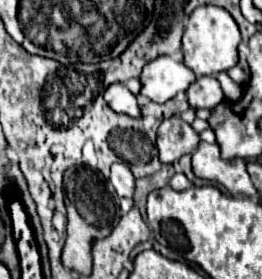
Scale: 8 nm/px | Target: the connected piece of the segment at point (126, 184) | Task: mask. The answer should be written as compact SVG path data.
M124 162L112 164L108 183L119 197L132 198L134 194L134 176Z

